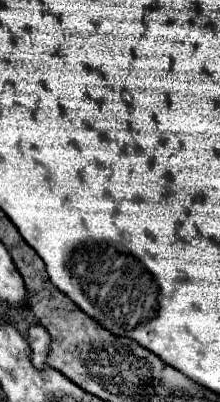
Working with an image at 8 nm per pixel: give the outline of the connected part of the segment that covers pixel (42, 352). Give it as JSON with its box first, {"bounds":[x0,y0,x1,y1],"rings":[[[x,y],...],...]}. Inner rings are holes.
{"bounds":[28,325,50,369],"rings":[[[34,325],[28,329],[28,343],[30,343],[30,349],[32,349],[32,355],[30,355],[30,361],[34,367],[42,369],[46,367],[46,351],[48,351],[48,345],[50,345],[50,335],[46,333],[46,329],[42,325]]]}

